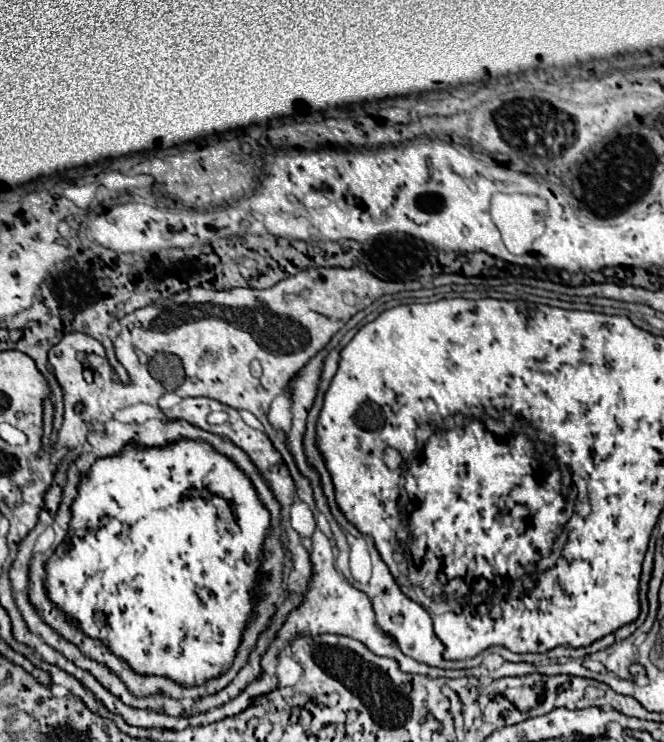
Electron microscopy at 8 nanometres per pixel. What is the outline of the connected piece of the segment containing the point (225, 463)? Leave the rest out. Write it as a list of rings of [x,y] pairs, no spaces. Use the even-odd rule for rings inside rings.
[[[179,440],[173,446],[149,448],[149,450],[127,446],[121,454],[113,458],[101,458],[91,466],[87,478],[79,486],[79,496],[73,502],[71,510],[73,510],[73,518],[71,518],[67,540],[57,548],[57,552],[51,556],[47,564],[49,598],[55,604],[59,604],[59,608],[69,618],[77,620],[87,636],[103,640],[117,656],[127,660],[135,672],[169,676],[185,686],[203,684],[205,680],[225,672],[233,662],[235,650],[241,642],[241,632],[251,616],[253,580],[261,562],[261,546],[269,530],[269,512],[259,502],[257,494],[251,492],[249,478],[227,456],[215,452],[207,442]]]

